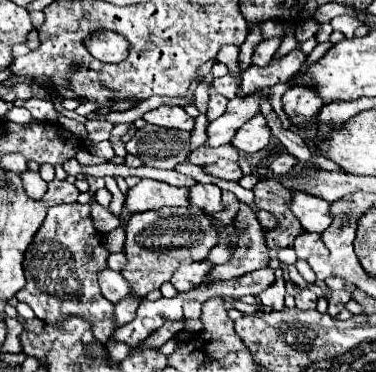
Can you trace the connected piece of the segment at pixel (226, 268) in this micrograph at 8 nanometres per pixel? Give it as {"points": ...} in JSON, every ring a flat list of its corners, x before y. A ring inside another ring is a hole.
{"points":[[239,202,239,212,233,218,233,226,239,236,233,258,223,266,215,266,203,280,205,284,237,280,269,264,269,248,265,246,265,234,251,206]]}

